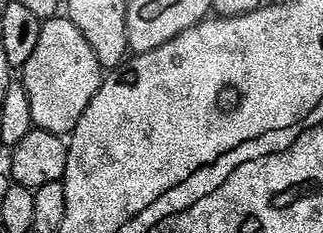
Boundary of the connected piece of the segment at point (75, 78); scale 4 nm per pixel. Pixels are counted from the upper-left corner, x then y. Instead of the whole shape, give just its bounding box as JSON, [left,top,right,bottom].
[20,16,104,138]

